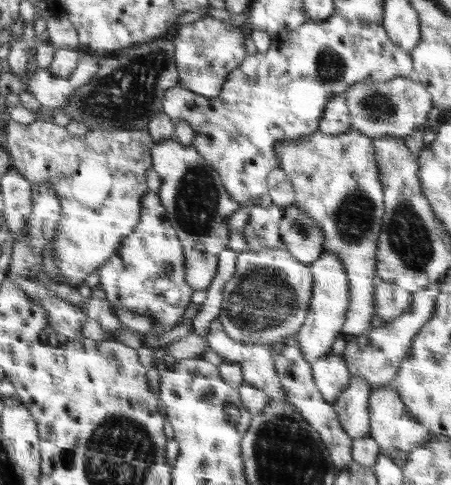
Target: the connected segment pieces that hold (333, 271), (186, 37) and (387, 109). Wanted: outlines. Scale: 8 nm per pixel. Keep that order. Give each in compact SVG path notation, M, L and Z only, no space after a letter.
M322 253L320 258L310 265L310 273L313 280L312 299L309 300L306 319L297 334L303 357L306 362L313 363L324 355L332 354L333 343L341 334L348 313L350 294L344 266L334 253Z
M207 15L195 22L177 26L170 38L175 46L176 72L179 85L206 97L219 95L232 70L246 58L244 41L248 35L230 22Z
M397 76L392 80L361 80L344 92L351 128L372 139L382 137L402 138L426 124L433 102L426 87L413 76Z

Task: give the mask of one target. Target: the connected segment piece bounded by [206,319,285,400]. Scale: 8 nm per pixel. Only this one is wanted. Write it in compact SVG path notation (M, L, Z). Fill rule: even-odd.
M218 319L210 322L210 327L208 327L206 337L210 350L216 352L216 354L222 358L223 362L239 365L242 371L244 383L259 388L270 400L284 399L285 390L281 387L282 383L278 378L268 345L256 345L253 343L242 343L232 340L232 338L229 338L225 334L224 328Z

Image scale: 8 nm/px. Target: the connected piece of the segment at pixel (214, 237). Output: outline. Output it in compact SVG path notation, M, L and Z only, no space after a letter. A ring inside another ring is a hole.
M174 139L156 142L151 161L151 168L162 181L157 195L183 246L186 284L192 292L207 290L217 272L218 255L227 248L231 233L228 220L241 206L227 193L219 174L192 144L184 145Z

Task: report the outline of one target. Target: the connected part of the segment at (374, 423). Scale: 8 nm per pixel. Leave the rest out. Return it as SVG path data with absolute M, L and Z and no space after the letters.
M391 385L371 389L368 407L369 436L378 443L381 454L389 456L398 466L403 467L406 464L410 451L415 446L431 439L431 432L407 411L400 394Z

